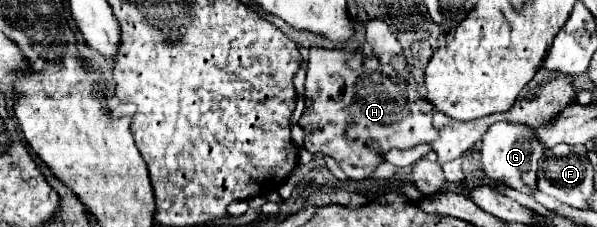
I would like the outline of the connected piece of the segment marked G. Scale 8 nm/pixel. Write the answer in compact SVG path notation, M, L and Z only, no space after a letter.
M496 122L482 136L480 160L490 180L502 180L522 194L532 194L536 190L538 158L544 154L544 144L536 140L536 128L522 122Z

